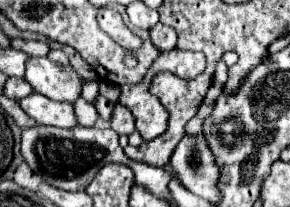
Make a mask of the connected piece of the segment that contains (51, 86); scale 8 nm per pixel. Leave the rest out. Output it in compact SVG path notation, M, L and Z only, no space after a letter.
M30 58L24 78L32 84L34 92L44 94L44 96L48 96L52 100L58 100L58 102L76 102L80 98L80 94L82 94L82 80L76 74L76 70L72 70L70 66L52 62L48 58Z

